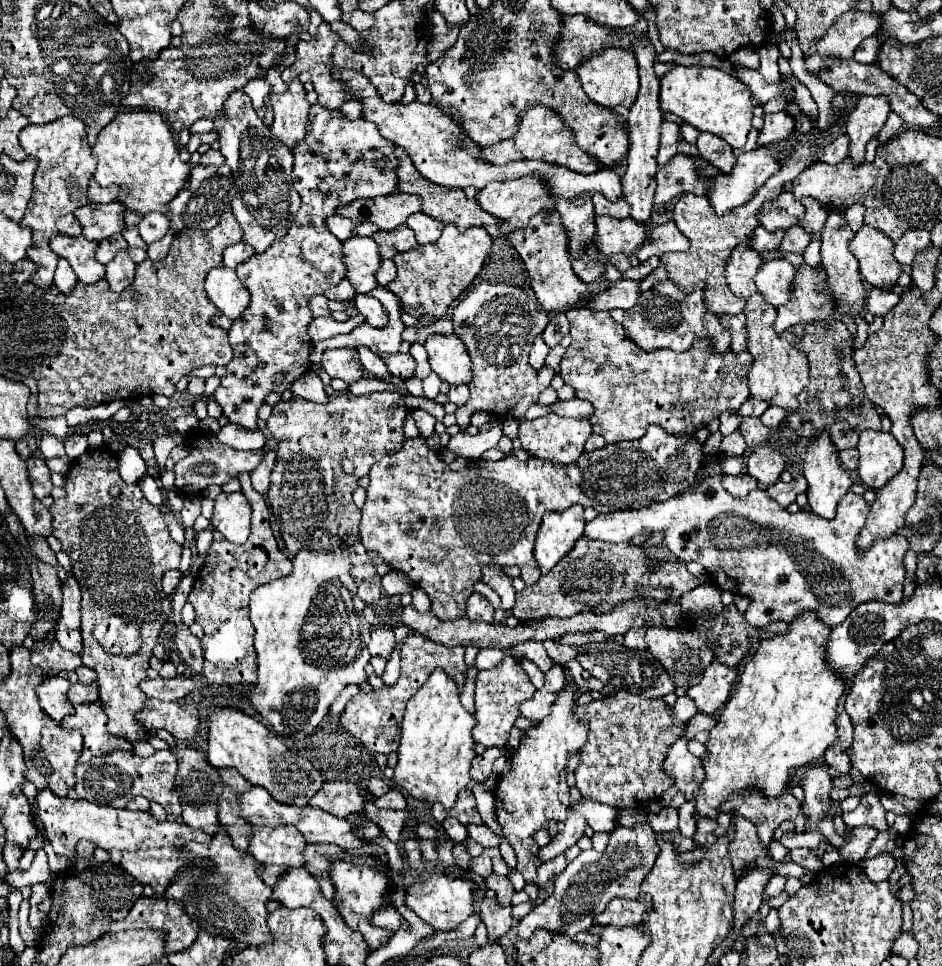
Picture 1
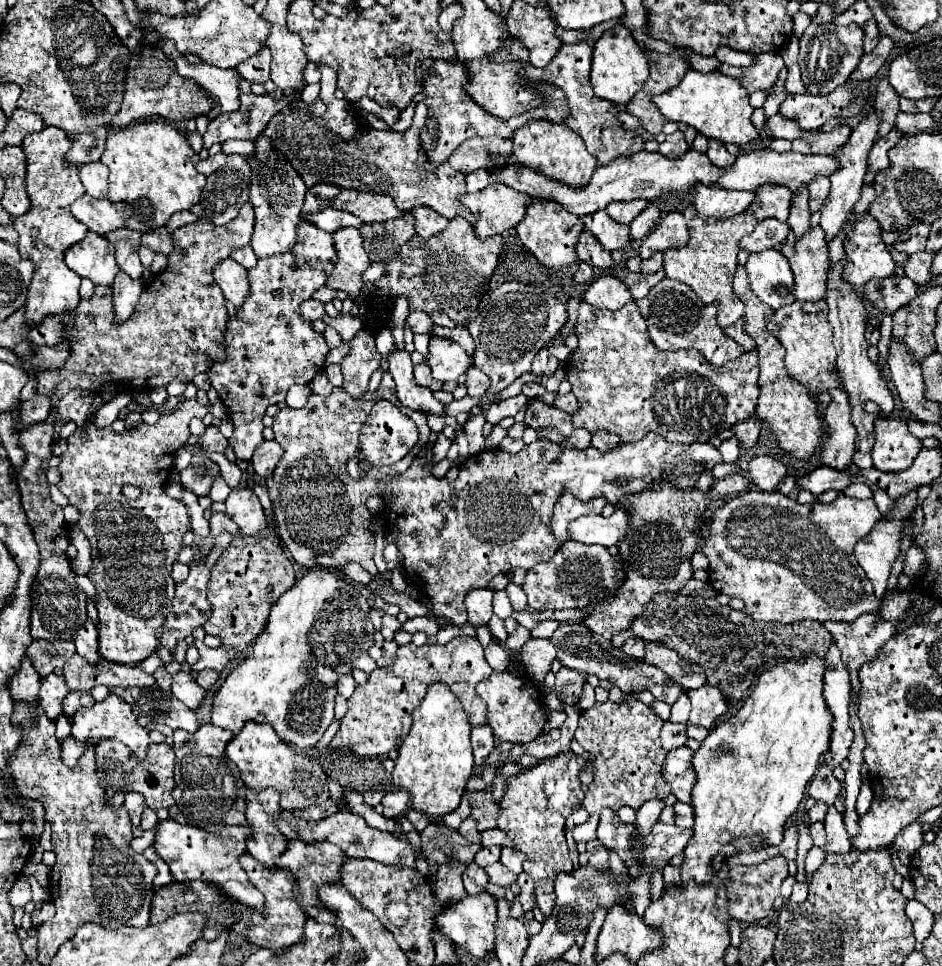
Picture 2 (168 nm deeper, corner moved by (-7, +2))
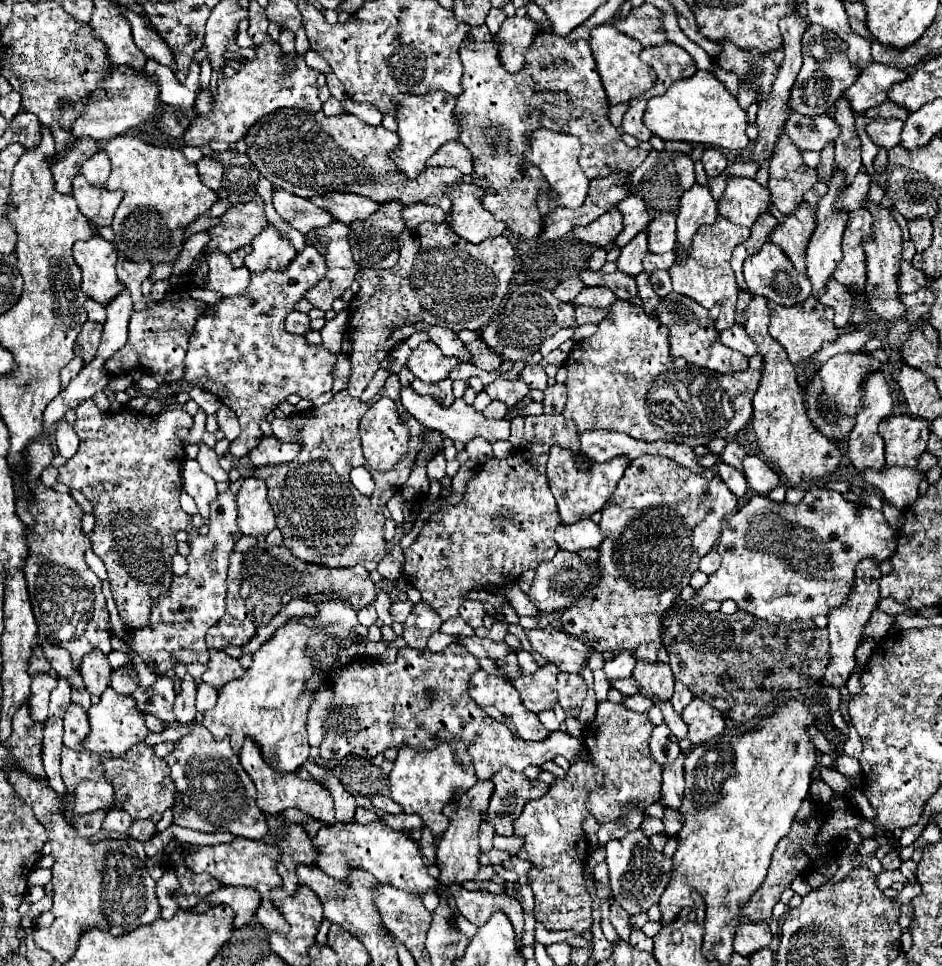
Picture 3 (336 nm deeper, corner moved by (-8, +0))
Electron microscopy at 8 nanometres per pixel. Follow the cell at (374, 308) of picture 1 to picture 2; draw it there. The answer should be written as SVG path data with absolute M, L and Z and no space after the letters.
M410 311L406 323L412 327L414 333L430 333L434 329L434 321L424 311Z

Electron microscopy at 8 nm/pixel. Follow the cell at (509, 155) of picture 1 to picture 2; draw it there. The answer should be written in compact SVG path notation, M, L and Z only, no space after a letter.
M474 137L474 139L468 139L466 143L462 143L448 159L448 163L468 175L476 169L482 169L482 167L488 167L488 151L492 153L498 153L500 157L510 157L512 155L512 139L502 139L502 137Z

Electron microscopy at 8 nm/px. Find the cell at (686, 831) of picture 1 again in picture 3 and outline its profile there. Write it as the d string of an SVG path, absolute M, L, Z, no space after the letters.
M665 809L665 817L663 817L663 823L665 823L665 833L667 835L677 835L677 831L681 831L681 815L677 809Z

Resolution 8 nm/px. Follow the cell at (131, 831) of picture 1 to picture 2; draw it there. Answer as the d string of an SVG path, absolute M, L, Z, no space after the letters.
M166 819L158 825L154 847L158 855L170 865L172 877L176 881L210 881L238 903L244 903L258 913L264 913L264 895L260 895L256 887L248 881L248 875L238 861L246 853L246 839L250 839L250 827L224 827L218 835L212 835L198 827L180 825L172 819Z

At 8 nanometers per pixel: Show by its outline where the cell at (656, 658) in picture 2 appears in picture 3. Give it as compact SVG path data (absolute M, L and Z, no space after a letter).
M637 661L633 679L641 687L645 697L661 697L661 699L671 699L673 695L673 685L675 677L669 667L669 663L661 661Z

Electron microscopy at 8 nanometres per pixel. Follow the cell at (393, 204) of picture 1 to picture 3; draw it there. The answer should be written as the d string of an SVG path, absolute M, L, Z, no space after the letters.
M329 193L329 195L317 195L311 199L317 207L327 209L337 221L353 223L357 219L367 219L371 213L379 209L379 203L375 203L369 197L361 197L355 193Z

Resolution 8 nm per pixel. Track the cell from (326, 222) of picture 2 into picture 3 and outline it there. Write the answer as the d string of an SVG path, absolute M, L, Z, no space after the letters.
M275 191L273 193L273 207L281 215L285 223L289 223L293 229L301 231L303 235L331 225L335 219L329 211L319 209L309 199L291 195L287 191Z

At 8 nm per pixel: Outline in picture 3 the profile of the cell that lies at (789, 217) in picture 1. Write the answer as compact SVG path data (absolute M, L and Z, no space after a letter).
M729 177L727 189L721 195L721 215L731 223L751 227L761 215L769 213L771 193L755 179Z

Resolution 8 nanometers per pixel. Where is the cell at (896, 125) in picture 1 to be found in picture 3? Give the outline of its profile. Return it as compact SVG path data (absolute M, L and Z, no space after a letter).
M861 169L853 183L843 191L843 195L839 195L839 209L847 209L847 211L855 211L863 205L867 193L869 193L869 183L871 183L871 175Z

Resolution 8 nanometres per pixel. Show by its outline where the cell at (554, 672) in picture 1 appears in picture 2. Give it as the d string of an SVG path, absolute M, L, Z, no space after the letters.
M562 667L556 673L556 695L558 695L558 699L566 705L576 705L580 699L584 683L586 683L586 679L582 673Z

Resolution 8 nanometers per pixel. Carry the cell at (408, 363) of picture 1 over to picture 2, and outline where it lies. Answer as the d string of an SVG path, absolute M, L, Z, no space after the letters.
M420 363L414 367L414 379L420 387L428 387L432 391L438 391L442 389L442 383L438 383L436 379L432 379L432 373L430 373L430 367L426 363Z

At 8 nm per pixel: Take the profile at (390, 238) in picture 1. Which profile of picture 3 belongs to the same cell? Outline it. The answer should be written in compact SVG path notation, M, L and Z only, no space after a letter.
M391 201L391 203L383 203L379 207L379 213L373 213L367 221L355 221L351 223L351 251L353 257L359 265L363 265L365 269L391 269L395 265L395 261L399 259L399 235L405 229L403 217L403 203L401 201Z

